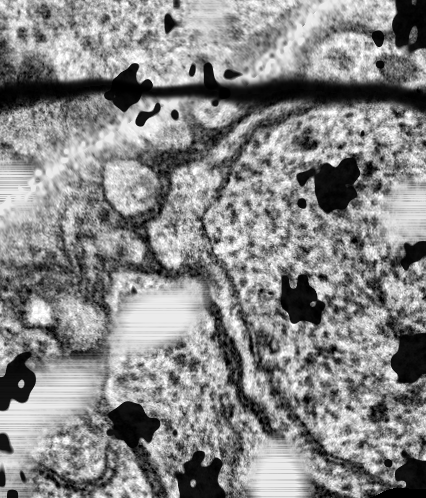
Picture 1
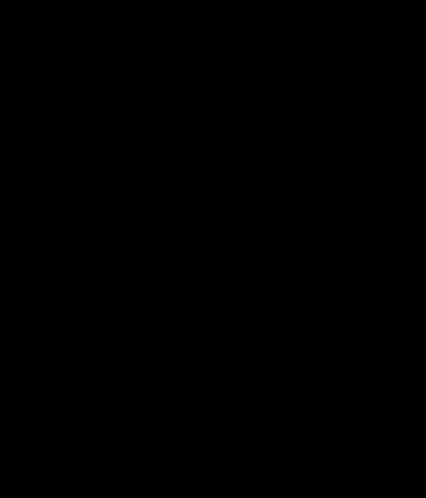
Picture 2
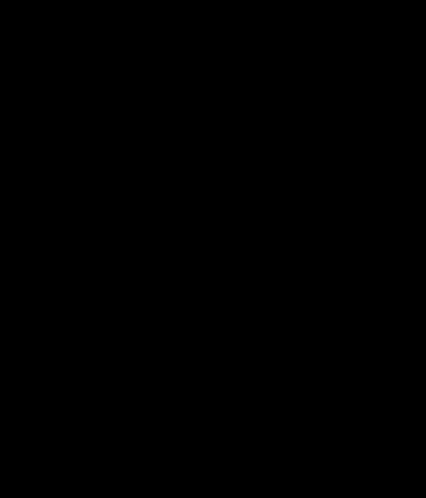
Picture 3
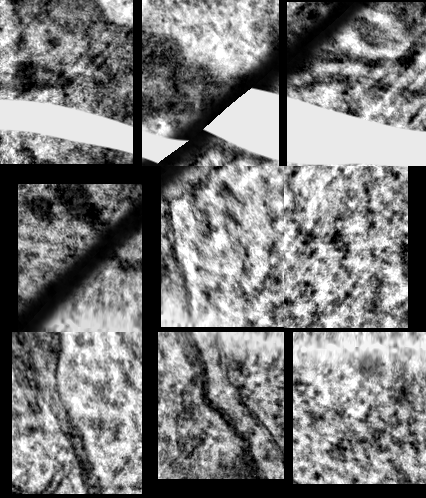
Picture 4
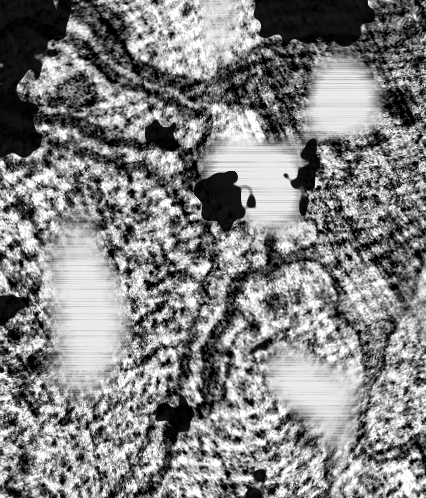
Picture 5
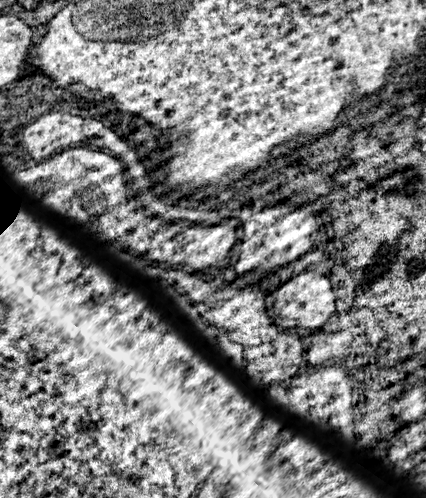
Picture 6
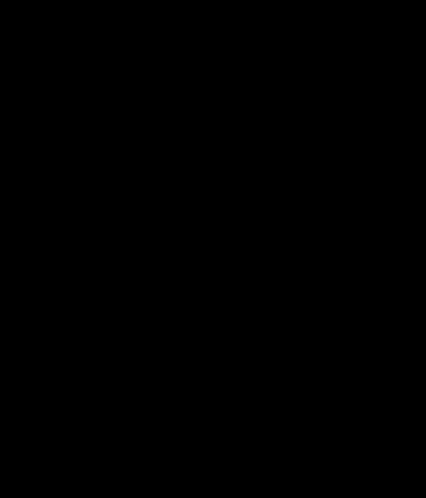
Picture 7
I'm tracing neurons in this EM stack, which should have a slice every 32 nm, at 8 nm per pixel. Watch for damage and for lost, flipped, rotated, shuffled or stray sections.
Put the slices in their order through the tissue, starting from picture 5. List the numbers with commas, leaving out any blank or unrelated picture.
5, 1, 4, 6

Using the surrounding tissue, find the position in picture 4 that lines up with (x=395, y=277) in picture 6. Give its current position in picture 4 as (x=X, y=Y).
(x=63, y=219)

